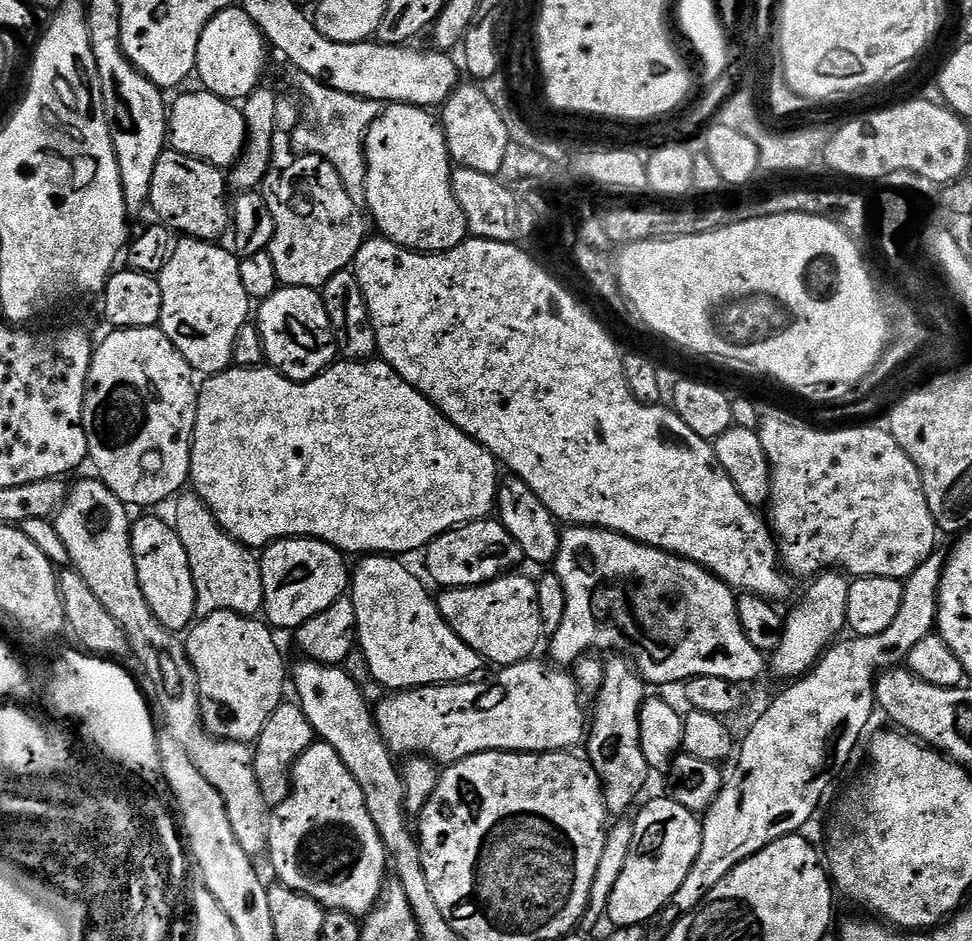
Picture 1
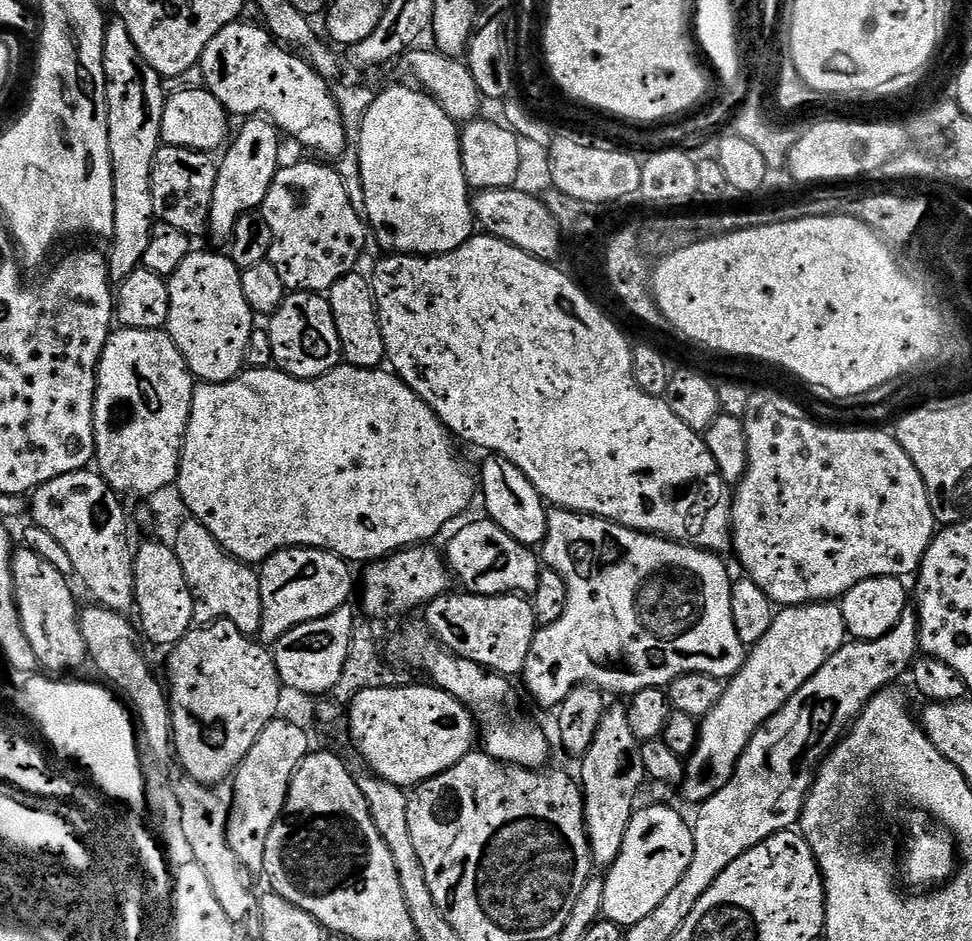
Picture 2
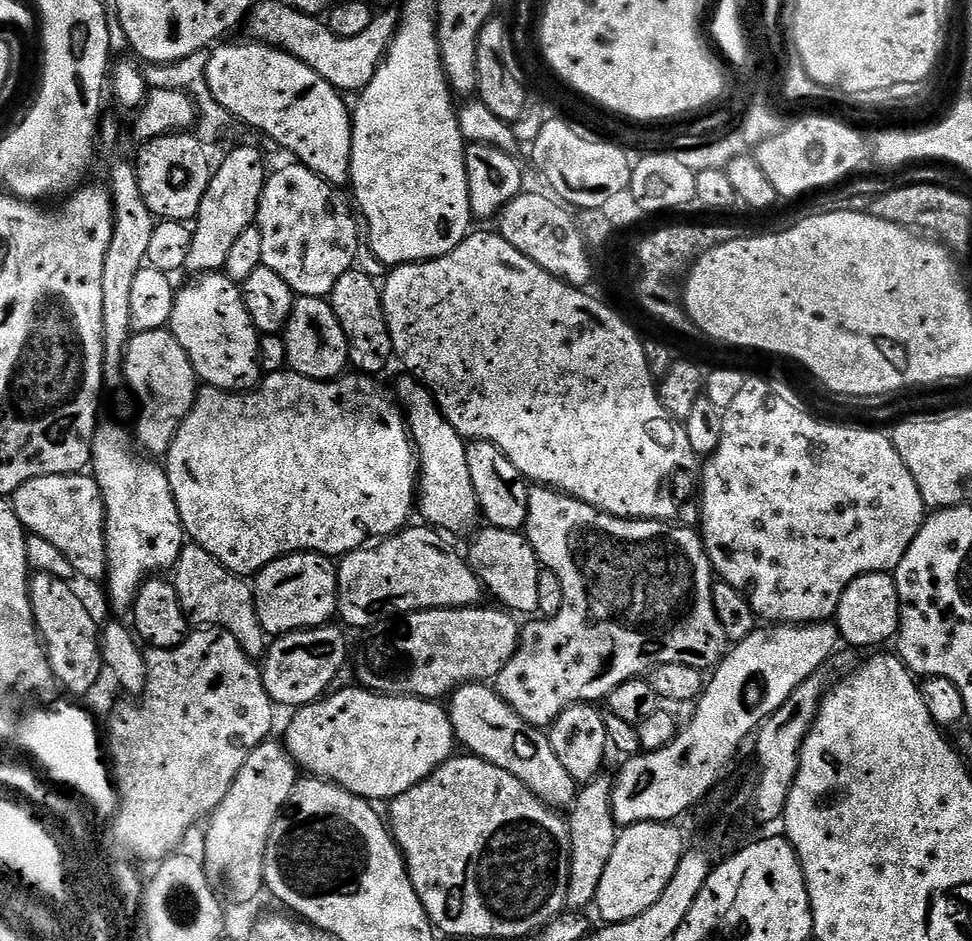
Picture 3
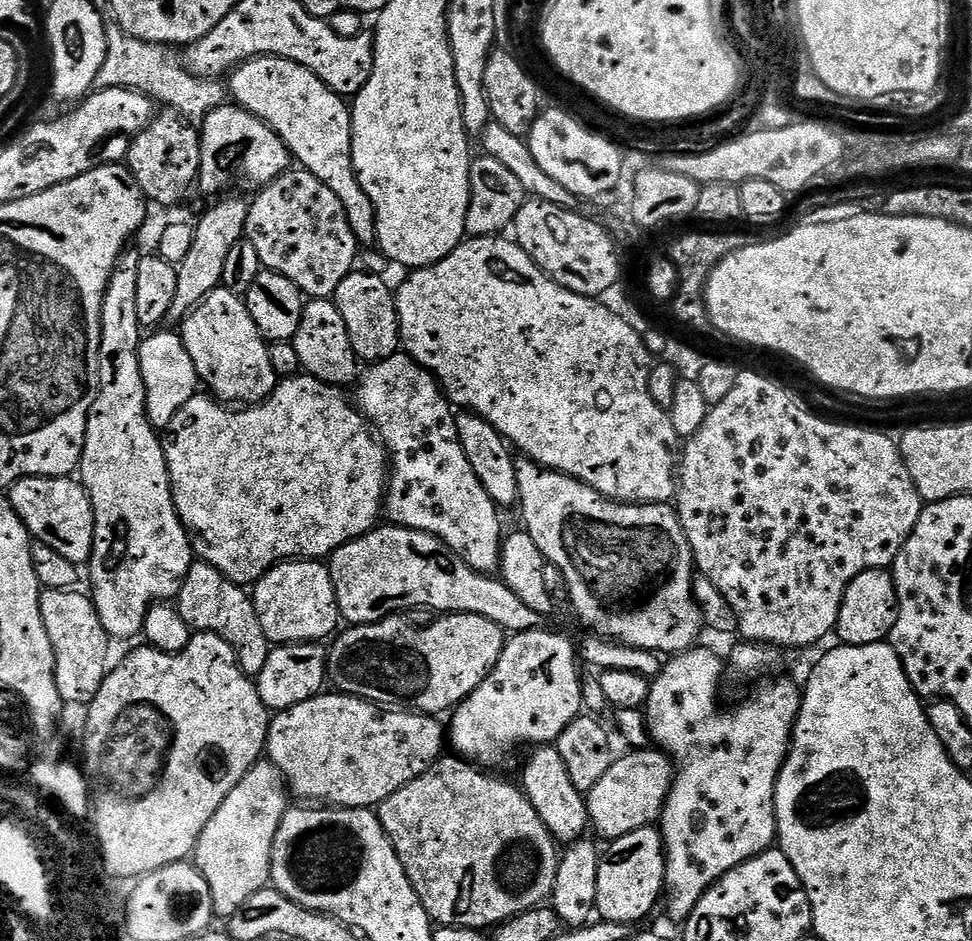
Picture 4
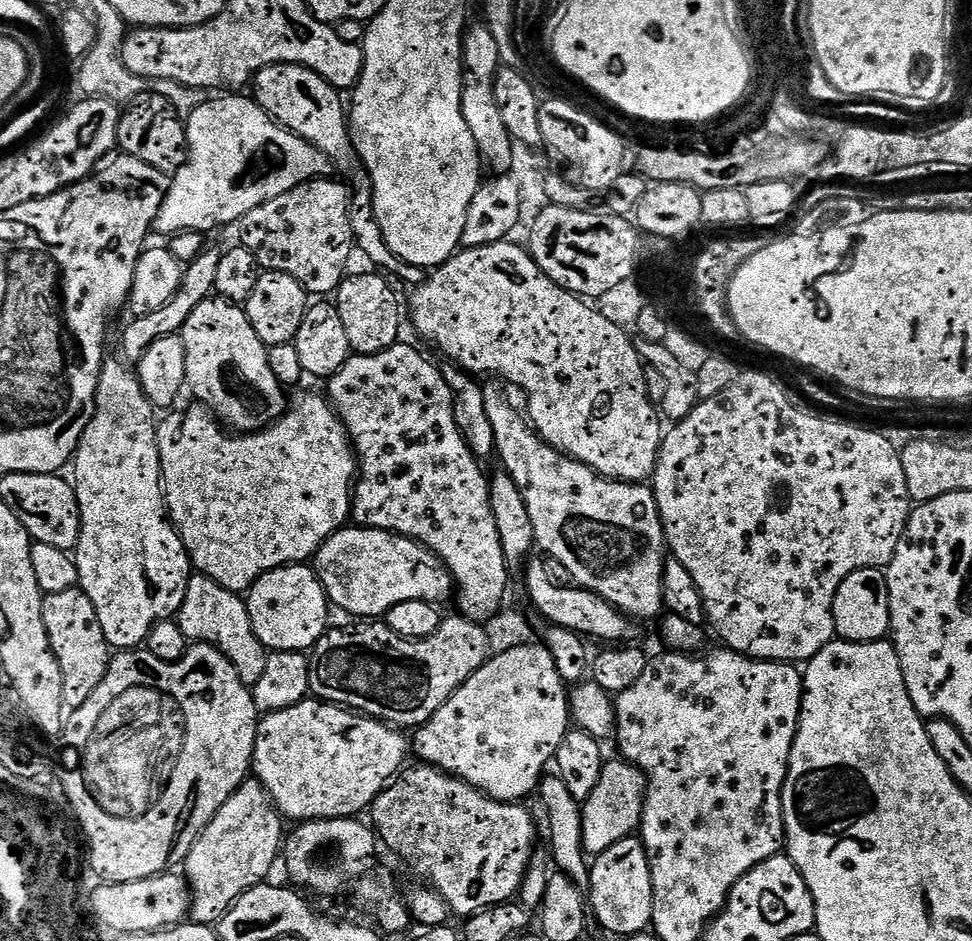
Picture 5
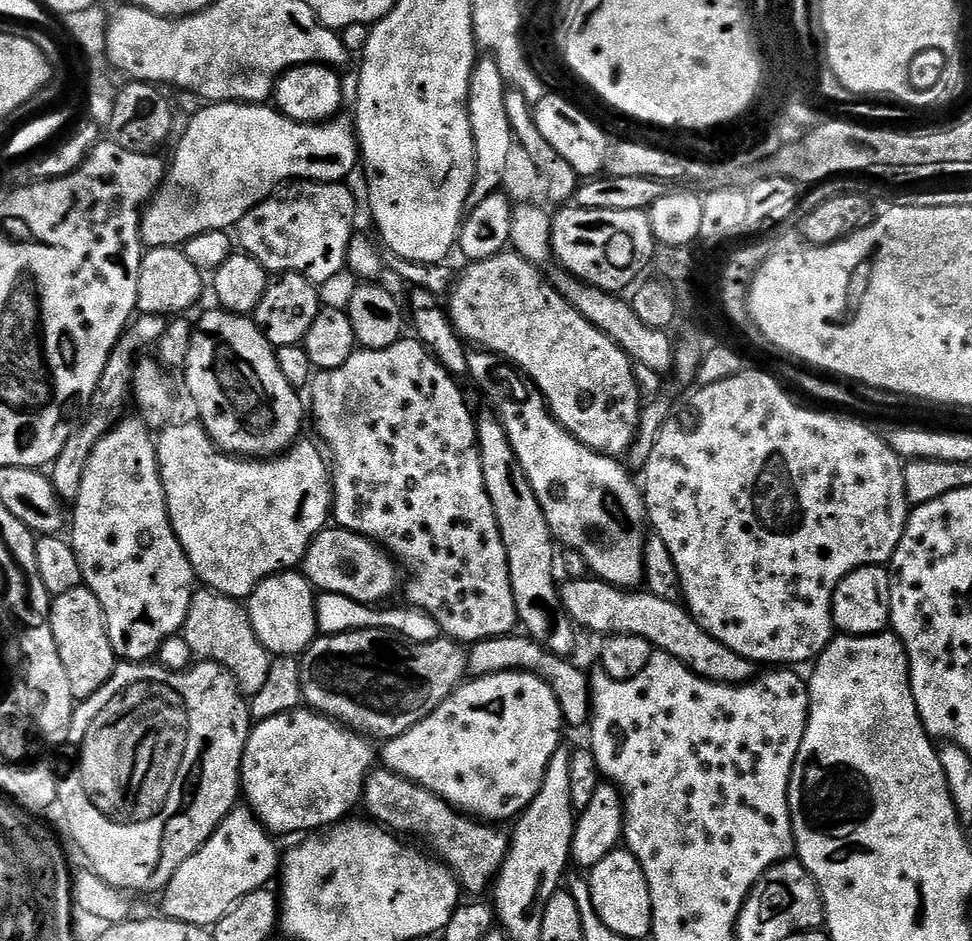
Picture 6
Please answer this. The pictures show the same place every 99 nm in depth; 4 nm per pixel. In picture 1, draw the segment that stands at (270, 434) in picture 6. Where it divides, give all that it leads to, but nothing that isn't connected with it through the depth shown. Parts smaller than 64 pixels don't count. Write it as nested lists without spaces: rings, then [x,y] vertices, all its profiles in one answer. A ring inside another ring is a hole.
[[[181,239],[173,247],[166,266],[158,277],[162,290],[162,314],[158,326],[166,334],[166,338],[174,342],[182,358],[186,358],[193,373],[200,375],[201,372],[201,377],[204,378],[216,376],[233,367],[234,338],[238,338],[238,330],[242,330],[242,326],[250,320],[250,301],[246,289],[242,287],[241,257],[237,256],[235,251],[227,247],[219,248],[220,246],[219,243],[207,240]]]

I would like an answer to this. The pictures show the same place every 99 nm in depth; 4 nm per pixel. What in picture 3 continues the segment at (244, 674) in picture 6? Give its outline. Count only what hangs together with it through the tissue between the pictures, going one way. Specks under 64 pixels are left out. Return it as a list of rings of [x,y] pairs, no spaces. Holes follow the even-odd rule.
[[[188,542],[176,563],[174,583],[178,602],[189,625],[221,628],[234,634],[234,638],[238,638],[238,646],[242,646],[242,650],[253,658],[263,657],[267,653],[270,637],[264,631],[262,622],[258,622],[256,594],[245,577],[235,576],[226,570],[226,566],[222,566],[222,562],[218,562],[218,558],[206,554],[202,546]]]

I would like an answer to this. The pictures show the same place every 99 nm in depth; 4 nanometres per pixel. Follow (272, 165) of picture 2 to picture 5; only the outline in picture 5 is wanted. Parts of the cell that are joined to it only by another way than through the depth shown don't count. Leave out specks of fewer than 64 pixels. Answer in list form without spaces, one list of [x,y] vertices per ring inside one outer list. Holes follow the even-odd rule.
[[[212,246],[205,247],[204,253],[185,267],[184,281],[178,290],[178,294],[174,294],[174,298],[170,298],[170,302],[166,302],[166,306],[162,306],[162,310],[154,310],[154,314],[146,314],[145,316],[129,319],[130,322],[124,330],[123,359],[133,366],[139,365],[140,361],[146,358],[150,346],[154,342],[158,342],[158,338],[166,338],[167,336],[183,333],[186,326],[186,318],[190,318],[190,314],[194,314],[194,309],[203,300],[209,299],[216,292],[218,262],[221,255],[221,249],[218,250],[212,248]]]

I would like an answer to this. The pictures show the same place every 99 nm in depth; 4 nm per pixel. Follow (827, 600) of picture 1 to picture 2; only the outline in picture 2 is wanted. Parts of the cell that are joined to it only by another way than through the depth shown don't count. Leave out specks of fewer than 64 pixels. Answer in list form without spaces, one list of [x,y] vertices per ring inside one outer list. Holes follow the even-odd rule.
[[[820,601],[812,604],[787,605],[773,615],[770,629],[759,642],[751,645],[745,655],[743,666],[727,681],[719,702],[699,723],[696,748],[686,762],[687,781],[696,782],[696,787],[692,790],[696,802],[708,800],[730,780],[736,764],[757,729],[777,713],[786,701],[822,668],[829,657],[847,643],[847,640],[845,619],[842,618],[837,603]]]

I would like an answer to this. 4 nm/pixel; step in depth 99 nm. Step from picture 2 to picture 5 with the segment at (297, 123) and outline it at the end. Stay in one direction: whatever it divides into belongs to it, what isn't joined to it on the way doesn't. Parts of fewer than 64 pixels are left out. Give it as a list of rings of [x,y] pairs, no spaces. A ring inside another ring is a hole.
[[[275,64],[263,68],[256,75],[255,88],[256,103],[261,104],[283,128],[290,129],[294,135],[301,136],[303,140],[322,150],[322,154],[326,154],[332,160],[333,169],[337,173],[341,172],[339,175],[350,185],[348,213],[355,247],[359,251],[361,248],[377,264],[377,269],[385,268],[380,270],[385,273],[393,272],[398,279],[405,280],[406,283],[412,284],[411,286],[423,284],[426,279],[425,269],[399,260],[390,250],[390,246],[386,246],[382,226],[378,226],[378,218],[374,214],[372,179],[352,144],[350,116],[346,111],[345,101],[344,104],[340,101],[341,93],[338,89],[330,81],[323,80],[313,68],[304,68],[301,64]]]

